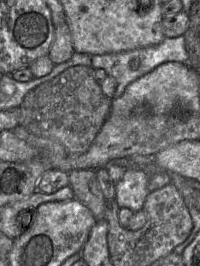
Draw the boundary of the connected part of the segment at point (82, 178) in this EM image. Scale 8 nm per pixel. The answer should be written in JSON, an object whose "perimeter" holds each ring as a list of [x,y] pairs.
{"perimeter":[[[74,169],[68,172],[74,196],[90,209],[96,220],[105,219],[105,201],[94,169]]]}

